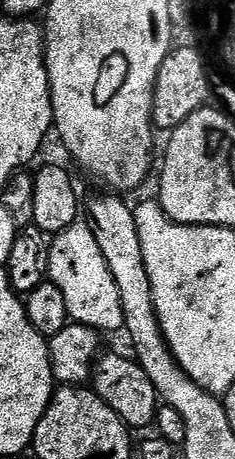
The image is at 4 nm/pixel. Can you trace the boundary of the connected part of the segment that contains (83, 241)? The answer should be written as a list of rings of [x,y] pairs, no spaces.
[[[79,221],[53,236],[54,243],[48,247],[48,279],[49,282],[64,293],[64,301],[68,301],[68,313],[75,323],[93,327],[99,333],[120,331],[124,326],[120,293],[113,281],[108,263],[98,252],[93,233],[87,230],[87,224]]]

